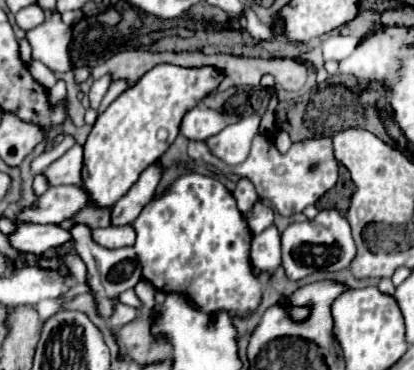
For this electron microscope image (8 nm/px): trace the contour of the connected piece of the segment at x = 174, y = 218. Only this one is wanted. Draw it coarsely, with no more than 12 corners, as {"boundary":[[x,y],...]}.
{"boundary":[[217,179],[133,221],[143,279],[207,315],[259,307],[253,235]]}

